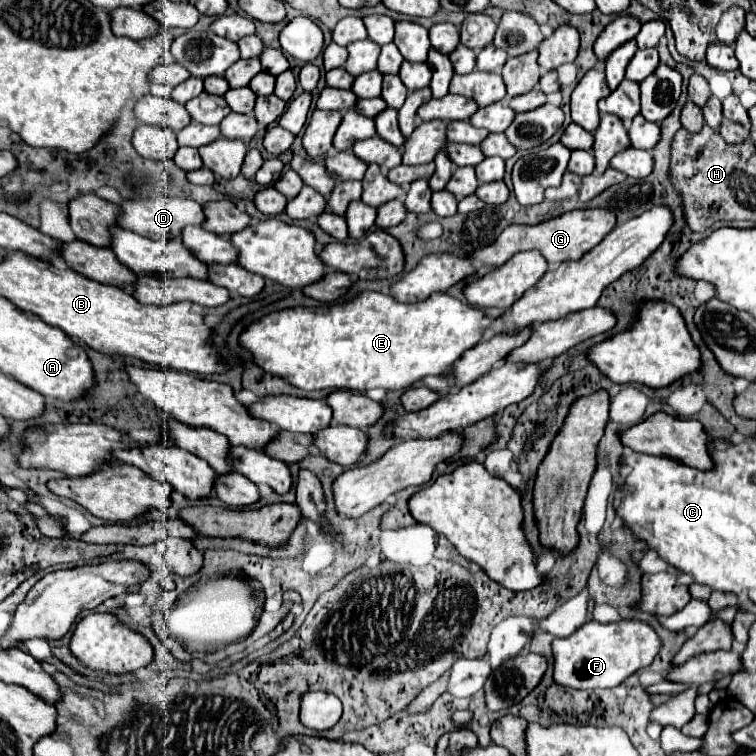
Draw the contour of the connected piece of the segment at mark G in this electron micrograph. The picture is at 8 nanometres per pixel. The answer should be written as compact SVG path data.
M575 209L569 213L563 213L561 217L549 219L539 225L509 225L493 245L483 247L471 255L471 261L479 259L483 265L503 265L507 263L515 253L537 249L545 255L549 263L563 263L563 261L577 261L585 253L589 253L595 245L601 243L601 239L613 231L617 223L617 217L609 209Z

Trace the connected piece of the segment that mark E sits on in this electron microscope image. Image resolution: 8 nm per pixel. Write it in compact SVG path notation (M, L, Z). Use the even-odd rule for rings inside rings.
M363 291L357 299L349 303L321 305L321 307L293 307L271 313L261 321L251 323L241 333L241 345L247 347L255 363L267 373L289 379L291 385L303 391L317 389L347 389L347 391L367 391L373 387L409 389L413 383L427 375L443 375L453 363L483 339L487 329L485 313L471 307L447 293L435 293L419 303L397 303L391 295L381 295L375 291Z

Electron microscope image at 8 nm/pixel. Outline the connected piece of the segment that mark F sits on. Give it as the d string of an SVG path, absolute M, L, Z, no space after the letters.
M623 619L617 623L587 621L571 637L553 641L555 669L553 677L559 685L571 689L601 689L617 687L629 675L653 663L661 649L661 639L649 623Z

